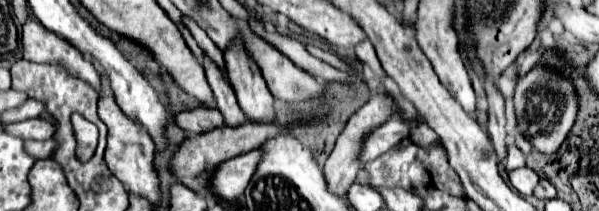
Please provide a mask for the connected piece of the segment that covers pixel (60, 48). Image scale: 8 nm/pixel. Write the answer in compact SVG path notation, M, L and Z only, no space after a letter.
M28 18L28 22L22 26L22 56L40 64L60 62L70 70L70 74L84 78L100 92L100 74L92 62L88 62L80 50L64 42L64 38L52 34L50 30L44 30L44 26L32 18Z

